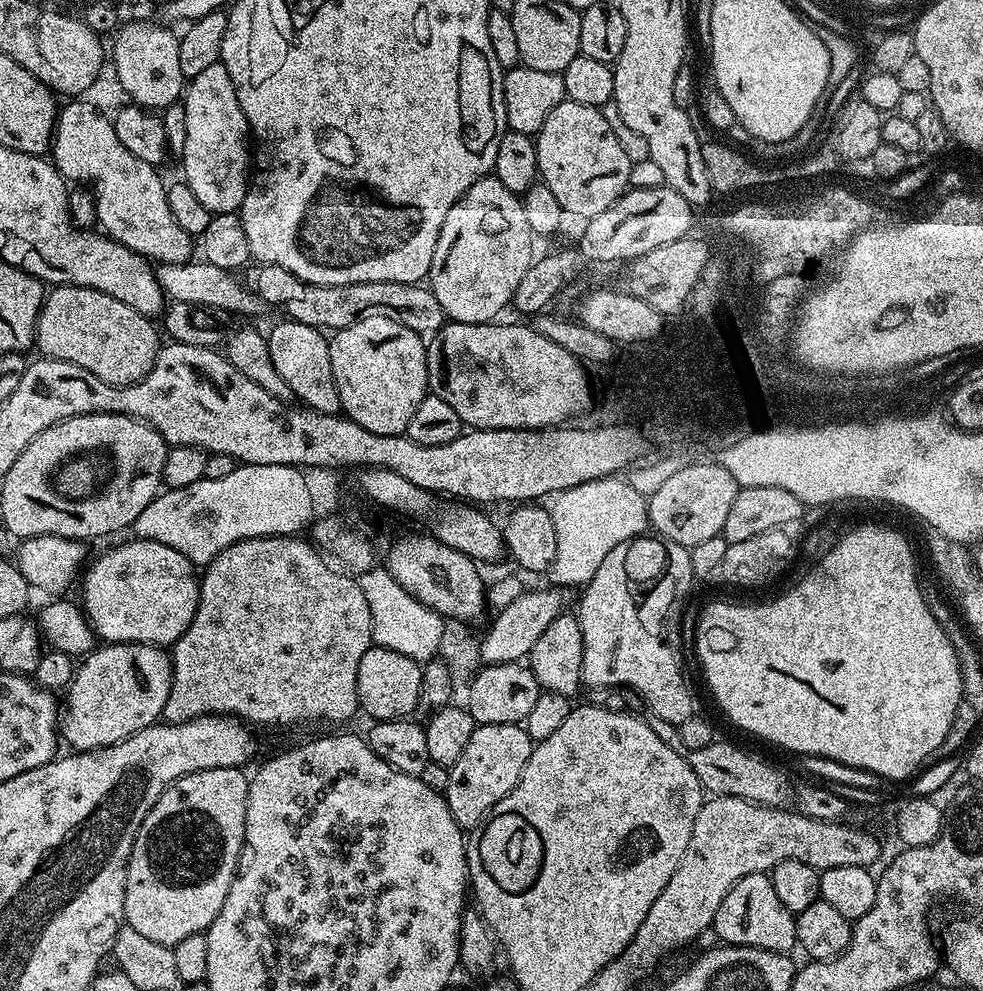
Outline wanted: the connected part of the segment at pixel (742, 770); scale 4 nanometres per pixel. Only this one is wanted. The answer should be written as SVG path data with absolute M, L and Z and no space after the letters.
M653 715L647 717L647 722L650 730L654 730L654 734L658 734L658 738L662 738L662 742L666 742L666 746L670 746L674 754L686 757L705 793L712 796L737 796L755 804L764 804L768 808L783 808L789 803L787 800L790 800L790 788L788 792L787 778L762 757L755 756L752 752L743 752L736 744L720 744L721 742L713 742L710 746L702 746L702 750L688 753L686 746L682 746L677 725Z

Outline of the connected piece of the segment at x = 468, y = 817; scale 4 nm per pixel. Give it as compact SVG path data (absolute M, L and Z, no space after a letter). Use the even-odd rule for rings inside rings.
M477 724L462 758L448 769L448 789L442 793L461 829L477 828L489 810L514 790L533 747L534 741L519 724Z

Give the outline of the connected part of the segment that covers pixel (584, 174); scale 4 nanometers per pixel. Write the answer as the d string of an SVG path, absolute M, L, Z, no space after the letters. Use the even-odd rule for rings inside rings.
M566 98L550 110L534 139L539 179L550 186L569 217L591 218L602 214L629 187L632 160L626 158L618 134L610 130L610 122L606 122L601 109Z

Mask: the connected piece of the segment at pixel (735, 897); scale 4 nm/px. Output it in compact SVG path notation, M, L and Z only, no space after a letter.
M763 872L746 874L746 878L742 878L730 890L730 894L722 898L722 906L718 906L718 914L714 914L712 919L711 931L716 932L720 939L717 941L724 944L741 944L785 954L797 947L795 915L782 906L774 891L771 875Z

